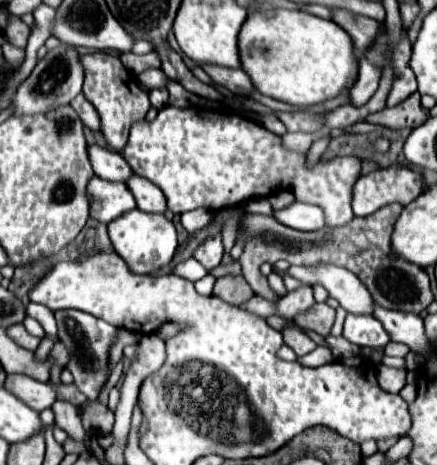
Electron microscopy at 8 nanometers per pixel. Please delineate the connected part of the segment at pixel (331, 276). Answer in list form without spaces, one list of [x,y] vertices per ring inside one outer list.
[[[316,264],[316,266],[290,266],[288,274],[306,282],[322,284],[332,298],[340,302],[346,312],[352,314],[372,314],[372,296],[356,274],[342,266]]]

